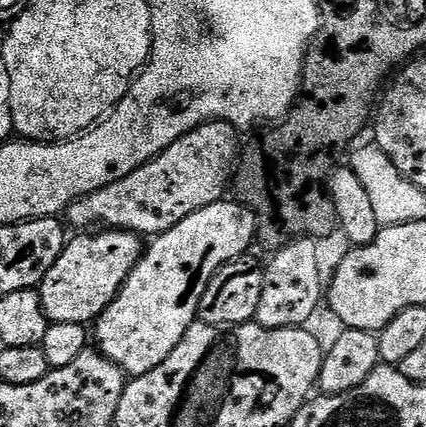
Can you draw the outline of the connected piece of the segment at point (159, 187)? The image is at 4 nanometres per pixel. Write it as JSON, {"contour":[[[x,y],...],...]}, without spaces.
{"contour":[[[206,122],[198,126],[169,144],[153,160],[129,172],[129,176],[73,203],[66,211],[66,221],[79,226],[75,228],[131,230],[140,236],[164,234],[185,220],[185,216],[220,201],[226,190],[228,193],[241,154],[239,134],[228,122]]]}

